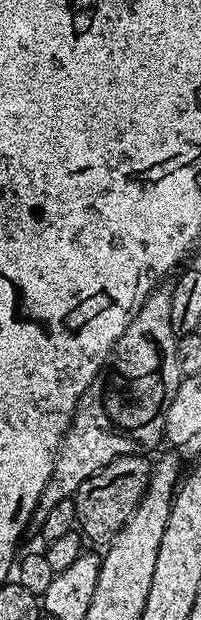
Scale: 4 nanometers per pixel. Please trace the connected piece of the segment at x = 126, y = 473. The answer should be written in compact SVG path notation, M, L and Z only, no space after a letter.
M143 454L123 455L110 461L110 465L106 465L98 473L94 473L94 477L82 481L82 485L76 490L74 498L76 501L76 523L85 540L92 542L93 539L94 542L101 543L101 545L107 544L126 525L130 513L134 513L138 501L142 501L142 497L146 493L150 463L144 458Z

